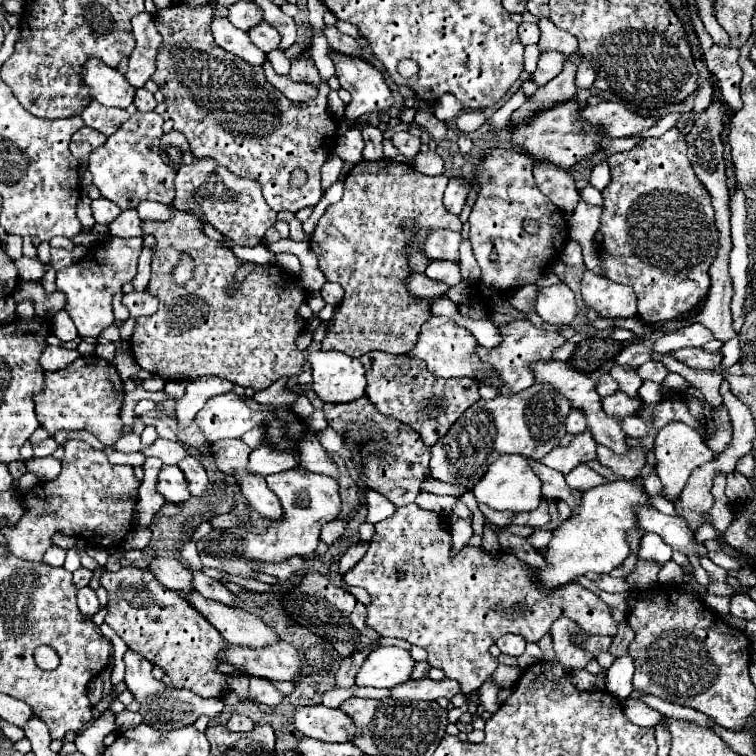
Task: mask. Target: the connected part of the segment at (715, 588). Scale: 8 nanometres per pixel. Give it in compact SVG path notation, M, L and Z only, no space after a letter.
M702 557L700 559L700 565L710 575L710 583L708 583L708 593L710 595L718 595L718 597L732 597L732 595L736 595L736 589L726 581L726 577L728 577L728 571L726 569L714 565L708 557Z

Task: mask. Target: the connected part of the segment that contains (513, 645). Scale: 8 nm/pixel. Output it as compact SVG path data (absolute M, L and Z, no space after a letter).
M502 635L496 645L500 647L502 653L506 655L514 655L514 657L520 657L526 649L526 639L522 639L522 635Z

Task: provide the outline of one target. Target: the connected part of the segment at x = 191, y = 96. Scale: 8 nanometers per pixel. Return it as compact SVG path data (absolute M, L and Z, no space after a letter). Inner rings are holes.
M176 3L168 9L160 9L156 15L156 27L164 37L164 41L158 51L158 59L156 59L158 67L156 73L152 75L152 81L160 87L166 99L168 115L174 121L174 129L186 135L190 143L190 151L196 157L214 157L218 163L230 167L232 173L258 179L262 183L264 197L274 211L296 213L302 207L314 207L322 199L320 169L334 151L338 125L328 111L330 87L320 79L320 73L310 55L312 47L306 47L290 63L290 73L296 75L296 79L314 83L320 89L320 93L316 99L308 103L294 103L266 81L262 67L250 67L250 63L238 59L238 55L230 51L222 51L222 47L214 43L214 37L210 33L210 11L212 11L210 5L188 9L184 3ZM294 167L302 167L308 173L308 183L302 189L296 189L288 183L290 171Z

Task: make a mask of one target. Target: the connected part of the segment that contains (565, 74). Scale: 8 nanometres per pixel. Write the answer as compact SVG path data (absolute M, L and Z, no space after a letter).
M580 53L570 55L570 59L564 63L564 71L558 77L554 77L554 81L550 81L546 87L538 87L538 91L518 111L512 113L512 123L526 121L528 117L532 117L540 109L546 109L550 105L572 99L576 95L574 71L578 69L578 59L582 59Z

